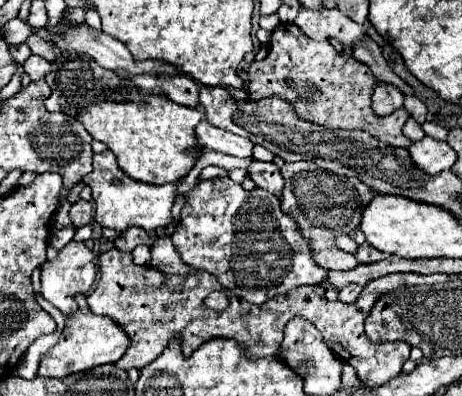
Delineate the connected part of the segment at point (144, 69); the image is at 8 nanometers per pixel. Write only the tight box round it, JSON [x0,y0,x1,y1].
[53,25,183,75]

